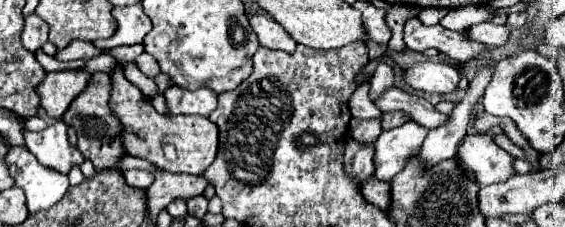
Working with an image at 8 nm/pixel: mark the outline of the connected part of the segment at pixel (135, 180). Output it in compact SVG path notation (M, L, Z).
M126 170L126 172L124 172L124 178L126 178L128 186L144 188L144 190L146 190L146 188L152 184L152 180L154 180L154 176L152 176L150 172L146 172L146 170Z

